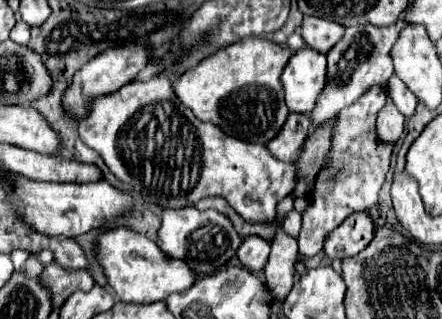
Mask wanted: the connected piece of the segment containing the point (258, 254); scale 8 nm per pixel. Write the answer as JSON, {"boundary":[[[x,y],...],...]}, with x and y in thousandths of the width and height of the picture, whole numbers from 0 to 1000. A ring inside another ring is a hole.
{"boundary":[[[584,737],[557,743],[538,781],[538,812],[543,824],[566,843],[566,850],[588,850],[611,799],[611,762]]]}

